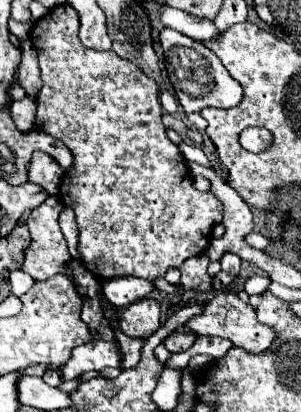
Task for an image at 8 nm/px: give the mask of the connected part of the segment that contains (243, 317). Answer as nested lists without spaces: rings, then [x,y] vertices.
[[[217,294],[213,296],[209,302],[205,302],[203,306],[203,312],[193,316],[187,324],[185,324],[193,334],[197,336],[219,336],[219,338],[227,338],[233,342],[233,346],[239,346],[251,354],[261,354],[265,352],[271,342],[275,340],[275,332],[265,326],[265,324],[259,324],[257,322],[257,316],[255,316],[255,310],[251,308],[251,304],[245,304],[237,298],[237,294]]]

